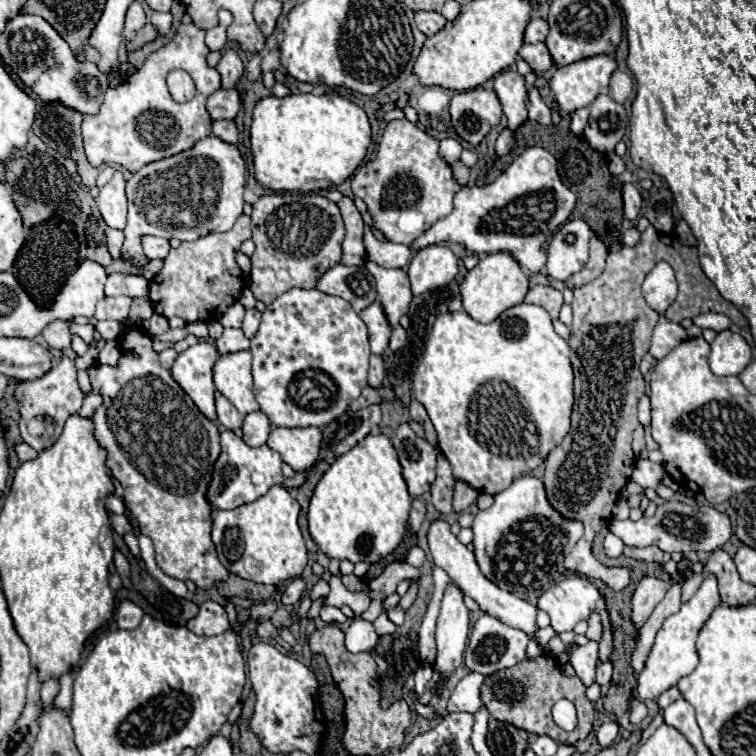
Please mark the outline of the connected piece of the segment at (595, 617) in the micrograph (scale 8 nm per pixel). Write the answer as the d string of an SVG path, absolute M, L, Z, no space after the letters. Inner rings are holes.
M596 611L588 617L586 637L592 639L592 641L596 641L596 643L602 639L602 623L600 623L600 615Z

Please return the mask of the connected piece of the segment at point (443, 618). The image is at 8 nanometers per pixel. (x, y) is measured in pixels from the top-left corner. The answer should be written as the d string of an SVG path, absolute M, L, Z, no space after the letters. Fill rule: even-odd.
M448 583L440 615L438 615L438 627L436 627L436 645L438 645L438 657L436 657L436 669L442 677L452 673L456 667L464 661L464 649L468 643L468 631L470 631L470 611L464 605L464 595L454 587L454 583Z

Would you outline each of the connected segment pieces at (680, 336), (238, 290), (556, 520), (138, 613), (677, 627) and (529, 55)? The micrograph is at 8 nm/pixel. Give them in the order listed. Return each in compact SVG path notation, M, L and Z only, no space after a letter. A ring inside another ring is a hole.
M660 317L658 325L654 327L652 333L652 345L650 345L650 355L656 359L666 357L676 345L680 345L686 339L686 331L684 327L680 327L678 323L668 321L666 317Z
M240 215L232 231L228 233L210 233L192 243L180 243L178 249L170 249L164 259L162 271L150 281L150 301L156 313L164 317L180 317L186 323L218 321L226 309L236 303L244 289L242 269L236 263L236 251L242 241L252 237L250 217Z
M524 475L508 489L496 493L494 505L486 511L478 511L474 517L472 531L474 555L478 557L480 571L510 593L550 587L556 573L564 569L564 555L572 551L584 535L582 523L566 519L560 511L550 507L544 483L534 475Z
M122 601L116 609L116 623L120 629L136 629L144 617L144 611L132 601Z
M708 575L700 589L694 593L694 597L686 603L682 603L680 611L670 615L664 625L660 627L654 647L648 655L646 667L644 671L636 677L638 679L638 693L642 699L656 699L660 693L664 693L666 689L670 689L672 685L678 683L680 677L690 675L694 671L694 667L698 665L698 653L696 653L696 635L702 629L702 625L706 623L706 619L710 617L712 609L720 605L720 595L718 595L718 581L714 579L714 575Z
M524 43L520 49L520 57L526 59L536 73L544 73L554 67L554 61L546 43Z

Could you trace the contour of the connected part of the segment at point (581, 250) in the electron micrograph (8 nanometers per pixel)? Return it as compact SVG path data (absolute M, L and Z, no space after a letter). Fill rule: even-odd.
M572 219L564 227L560 227L546 249L548 251L548 263L546 263L548 277L566 281L570 275L578 273L588 259L590 237L592 237L592 229L582 219ZM570 233L576 235L574 243L566 241Z

